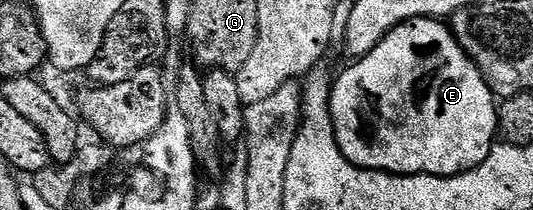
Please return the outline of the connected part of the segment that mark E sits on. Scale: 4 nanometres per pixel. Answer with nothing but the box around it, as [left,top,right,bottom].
[331,18,499,176]

